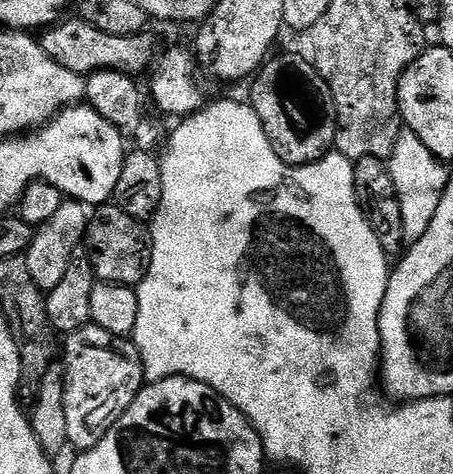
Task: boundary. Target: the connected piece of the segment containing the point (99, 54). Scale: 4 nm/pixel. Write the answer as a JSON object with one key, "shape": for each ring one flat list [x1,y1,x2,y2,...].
{"shape":[[82,17,74,18,64,18,46,28,42,32,41,42,46,51,59,63,73,69,78,75,87,77,92,72,115,70,132,77,139,77,139,74,145,70,148,72,156,62,159,48,157,49,157,39,151,31,139,32,136,35,105,33,105,29,97,29,97,25,89,25]]}

